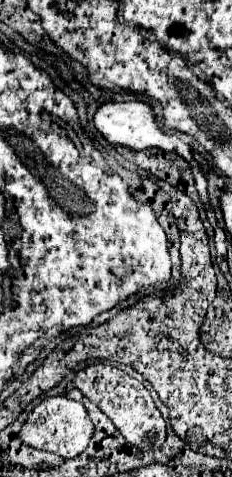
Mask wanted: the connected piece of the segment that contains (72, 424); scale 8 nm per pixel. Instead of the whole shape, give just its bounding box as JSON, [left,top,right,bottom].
[18,396,94,458]

